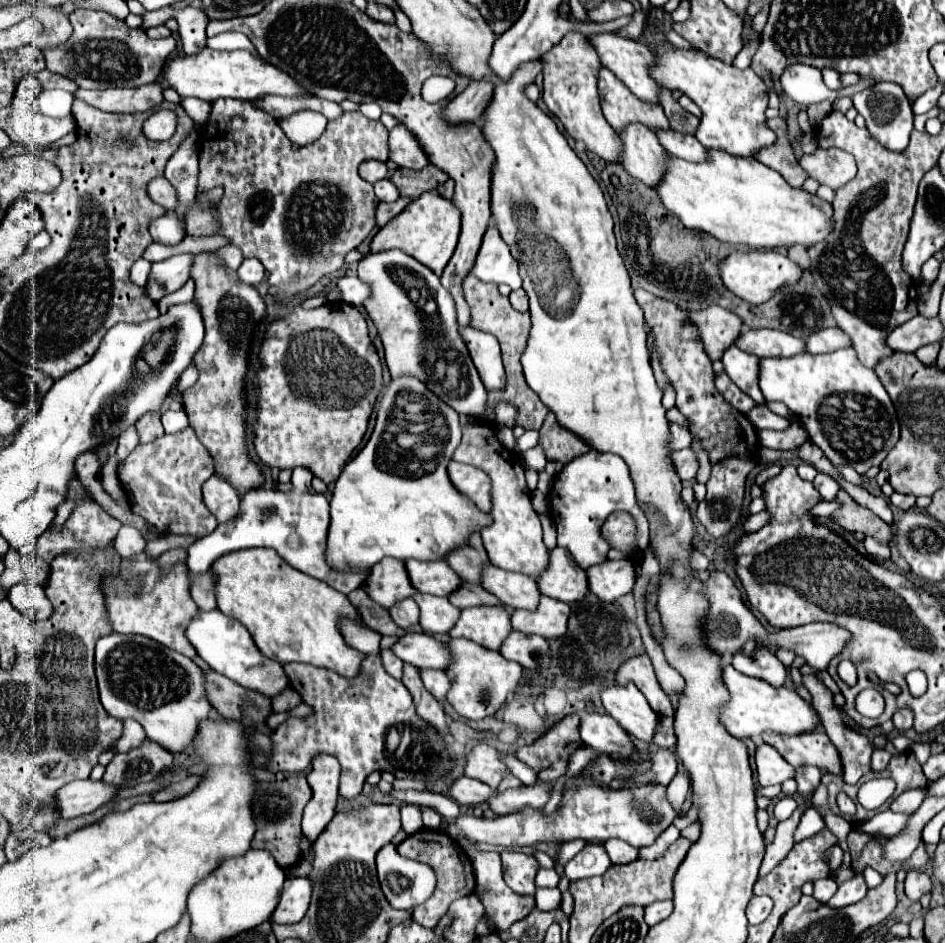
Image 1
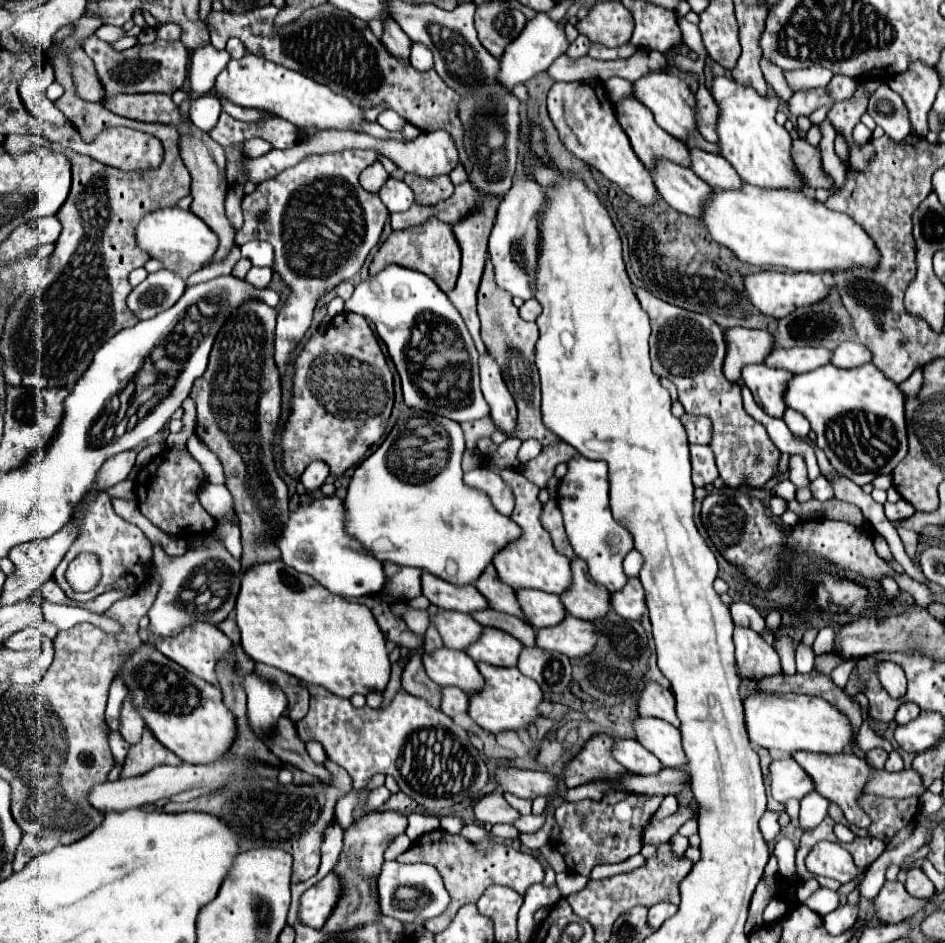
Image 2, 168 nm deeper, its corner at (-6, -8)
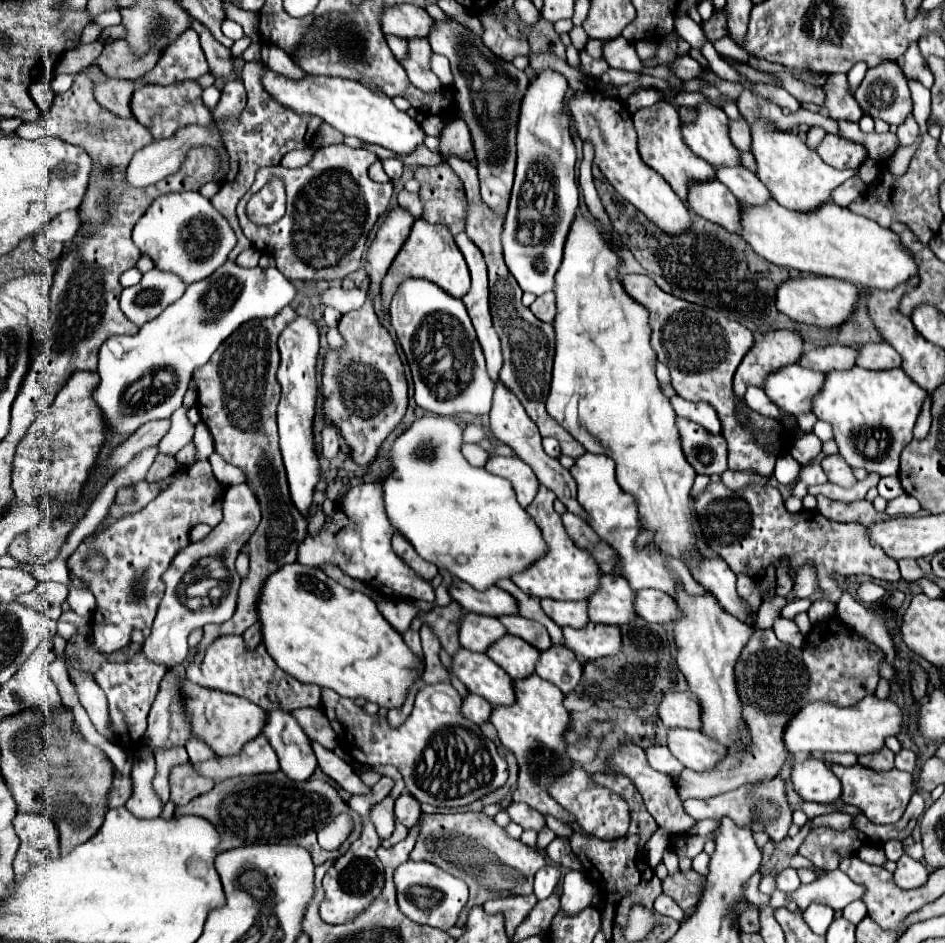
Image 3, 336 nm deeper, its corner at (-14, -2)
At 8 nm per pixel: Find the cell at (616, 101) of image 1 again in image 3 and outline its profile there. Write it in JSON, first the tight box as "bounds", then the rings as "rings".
{"bounds":[633,102,715,204],"rings":[[[657,102],[649,108],[637,110],[633,114],[633,126],[637,130],[637,150],[641,160],[667,180],[667,184],[675,190],[683,204],[687,204],[687,190],[693,182],[715,180],[713,166],[703,162],[701,158],[695,158],[695,154],[691,154],[689,146],[683,142],[679,114],[669,102]]]}

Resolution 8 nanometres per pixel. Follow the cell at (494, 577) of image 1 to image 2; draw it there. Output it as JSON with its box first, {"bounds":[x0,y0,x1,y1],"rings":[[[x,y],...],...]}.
{"bounds":[515,588,565,630],"rings":[[[519,588],[515,590],[515,594],[525,618],[535,630],[545,626],[555,626],[565,616],[565,608],[557,594],[549,594],[533,588]]]}

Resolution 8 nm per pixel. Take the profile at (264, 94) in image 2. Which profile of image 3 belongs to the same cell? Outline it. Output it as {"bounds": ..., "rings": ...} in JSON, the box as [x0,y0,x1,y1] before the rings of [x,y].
{"bounds":[263,70,425,154],"rings":[[[265,70],[263,88],[283,106],[289,106],[297,114],[315,114],[343,136],[355,136],[369,144],[379,144],[395,154],[411,154],[423,144],[425,132],[419,122],[415,122],[407,112],[395,108],[389,96],[379,90],[369,90],[355,80],[341,78],[319,78],[307,76],[303,80],[289,80],[273,70]]]}

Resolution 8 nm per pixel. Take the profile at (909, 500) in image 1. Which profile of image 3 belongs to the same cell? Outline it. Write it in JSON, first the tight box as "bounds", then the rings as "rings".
{"bounds":[885,494,921,516],"rings":[[[901,494],[899,498],[887,502],[887,508],[885,508],[885,512],[889,516],[913,516],[919,510],[921,510],[921,506],[919,506],[917,498],[911,498],[909,494]]]}

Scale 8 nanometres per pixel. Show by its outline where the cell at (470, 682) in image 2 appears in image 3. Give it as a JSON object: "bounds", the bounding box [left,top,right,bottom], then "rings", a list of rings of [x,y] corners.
{"bounds":[453,648,515,706],"rings":[[[461,648],[453,656],[453,672],[471,694],[485,698],[491,706],[511,706],[515,702],[513,680],[487,654]]]}

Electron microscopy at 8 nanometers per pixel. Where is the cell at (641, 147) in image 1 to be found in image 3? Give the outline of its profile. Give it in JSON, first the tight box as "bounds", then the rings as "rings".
{"bounds":[687,180,743,234],"rings":[[[719,180],[693,184],[689,190],[687,206],[693,214],[723,226],[731,234],[739,234],[743,230],[739,200]]]}

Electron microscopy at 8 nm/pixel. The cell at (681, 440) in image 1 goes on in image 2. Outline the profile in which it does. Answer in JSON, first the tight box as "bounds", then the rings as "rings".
{"bounds":[681,414,711,444],"rings":[[[683,414],[681,422],[687,430],[691,444],[709,444],[711,440],[711,422],[705,416],[691,416]]]}

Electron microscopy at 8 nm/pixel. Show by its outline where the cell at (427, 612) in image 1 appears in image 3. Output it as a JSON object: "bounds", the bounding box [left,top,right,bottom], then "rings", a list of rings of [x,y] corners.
{"bounds":[459,614,507,652],"rings":[[[465,614],[461,628],[459,628],[459,640],[461,646],[471,652],[487,652],[487,648],[497,642],[499,638],[507,636],[507,628],[491,616],[479,616],[479,614]]]}

